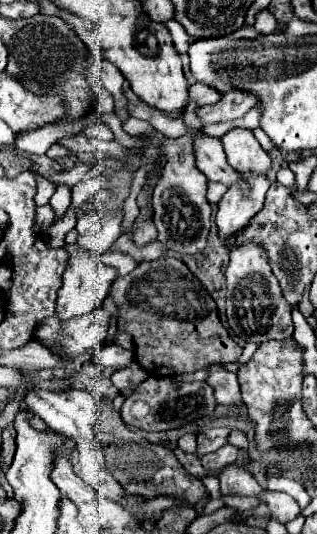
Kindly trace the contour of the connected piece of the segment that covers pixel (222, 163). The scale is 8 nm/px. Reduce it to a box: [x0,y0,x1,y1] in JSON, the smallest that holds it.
[193,132,239,186]

